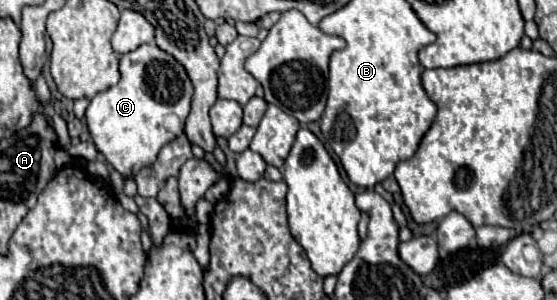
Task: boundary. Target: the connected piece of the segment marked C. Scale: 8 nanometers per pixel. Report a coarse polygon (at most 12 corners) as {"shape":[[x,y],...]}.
{"shape":[[156,43],[122,55],[86,123],[126,179],[184,131],[192,85]]}

